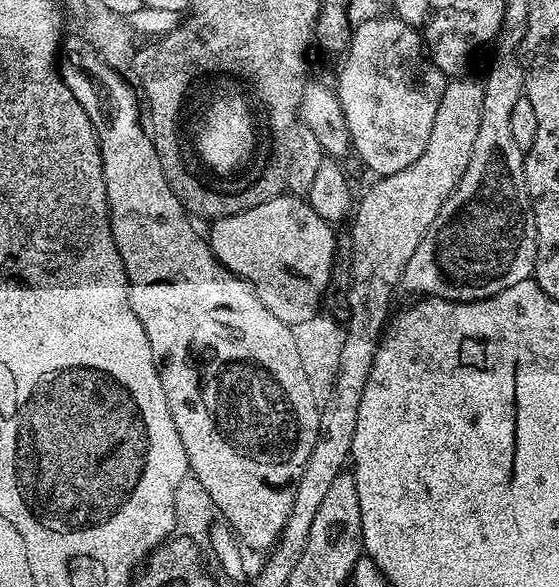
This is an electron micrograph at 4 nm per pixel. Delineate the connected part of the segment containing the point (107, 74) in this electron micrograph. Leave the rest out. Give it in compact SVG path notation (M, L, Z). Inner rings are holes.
M67 34L60 44L60 54L56 60L58 74L61 75L64 85L72 89L72 97L80 101L80 109L88 113L88 117L94 126L94 132L98 134L98 148L102 158L102 172L104 173L104 189L110 206L110 228L112 237L116 241L116 249L124 261L124 269L130 286L130 308L132 313L144 325L144 333L150 342L152 357L158 366L158 376L164 389L164 397L168 401L168 409L172 413L172 421L176 421L176 433L180 433L180 441L184 441L184 453L190 462L189 474L197 480L207 491L214 504L217 514L237 535L239 543L243 548L266 553L273 548L274 544L282 536L288 517L292 513L292 501L296 497L296 489L304 469L308 465L308 457L312 457L312 449L316 445L314 431L317 430L316 416L314 416L313 402L306 388L305 376L302 375L302 363L298 363L298 351L294 351L294 334L291 324L280 321L260 301L256 288L246 282L238 275L234 275L227 267L218 262L218 258L212 253L209 242L193 227L191 216L187 215L184 205L176 201L176 193L168 189L168 177L164 177L164 169L160 169L160 157L156 157L154 140L150 138L144 115L138 112L138 99L134 96L135 88L126 82L114 71L112 65L104 61L104 57L97 52L89 40L82 38L80 34ZM190 367L262 367L260 373L254 373L252 377L246 377L246 373L240 373L240 389L198 389L198 371L190 371Z

